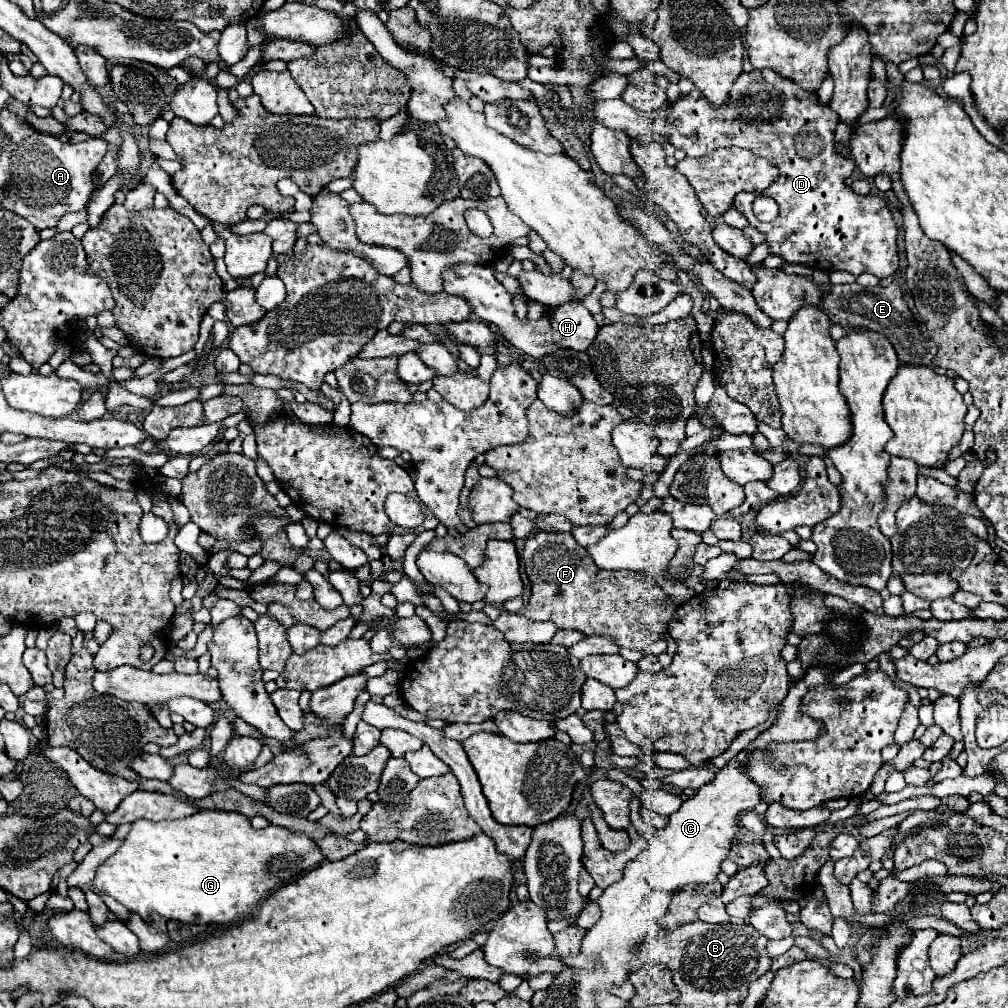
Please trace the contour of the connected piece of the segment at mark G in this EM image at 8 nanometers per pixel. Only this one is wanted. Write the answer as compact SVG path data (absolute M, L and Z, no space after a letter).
M201 810L193 816L181 820L135 820L131 832L123 840L123 846L99 866L93 886L105 894L119 900L127 910L137 912L145 920L151 912L167 920L179 920L187 924L231 924L239 922L257 908L267 896L277 888L293 882L297 876L303 876L325 856L319 846L301 832L291 832L281 826L267 826L255 830L251 820L237 812L219 812L219 810Z

